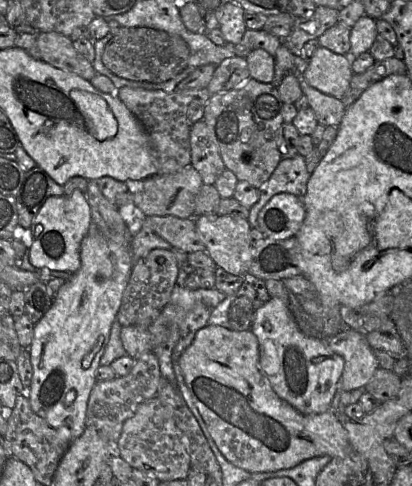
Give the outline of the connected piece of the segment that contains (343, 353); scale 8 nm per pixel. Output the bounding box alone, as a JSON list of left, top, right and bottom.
[324,328,379,391]

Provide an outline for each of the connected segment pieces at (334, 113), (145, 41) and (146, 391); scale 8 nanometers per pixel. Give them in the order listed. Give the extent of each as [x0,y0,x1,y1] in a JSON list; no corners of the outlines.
[[293,71,346,126],[103,27,190,83],[86,351,161,446]]

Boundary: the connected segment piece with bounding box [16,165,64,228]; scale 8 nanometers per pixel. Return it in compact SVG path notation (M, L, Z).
M36 165L25 173L21 188L16 195L18 225L22 228L30 228L46 200L63 195L63 186Z

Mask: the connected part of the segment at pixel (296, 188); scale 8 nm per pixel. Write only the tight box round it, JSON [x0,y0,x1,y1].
[247,154,310,229]

